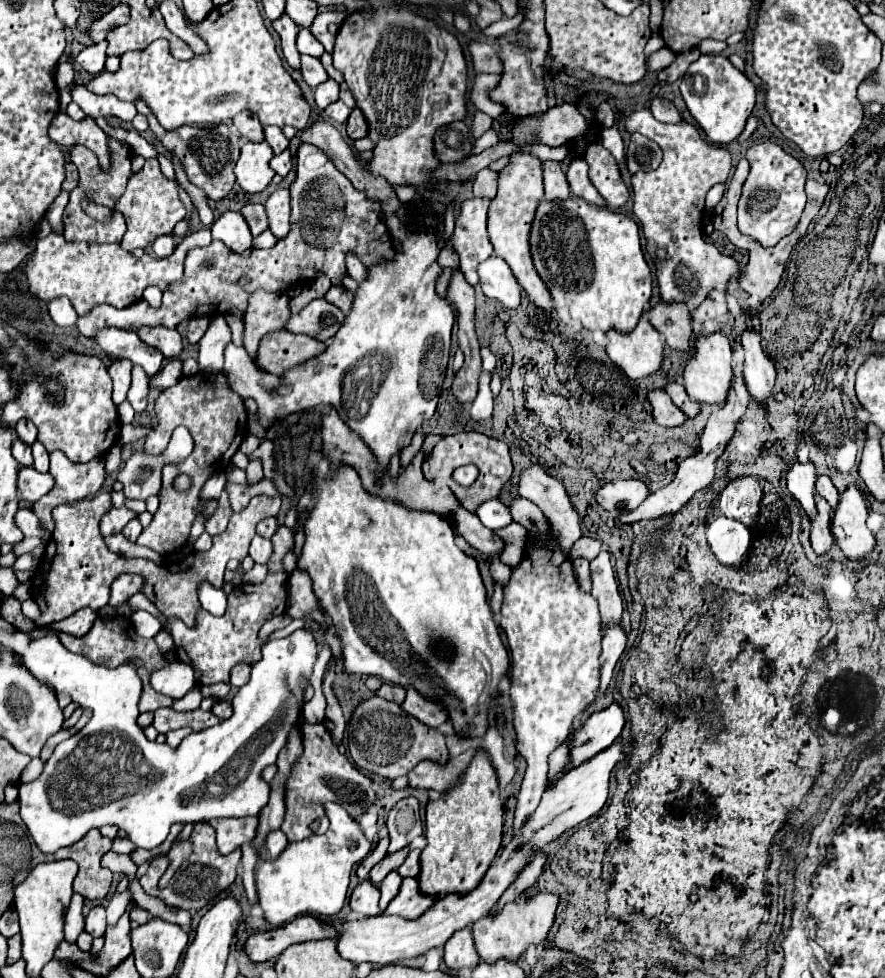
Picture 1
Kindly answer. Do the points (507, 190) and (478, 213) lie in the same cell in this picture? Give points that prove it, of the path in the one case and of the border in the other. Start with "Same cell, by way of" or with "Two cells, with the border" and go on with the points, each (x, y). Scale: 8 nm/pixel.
Two cells, with the border (492, 199), (488, 211), (487, 230), (488, 235), (490, 236), (490, 241), (492, 242), (494, 248), (494, 255)

